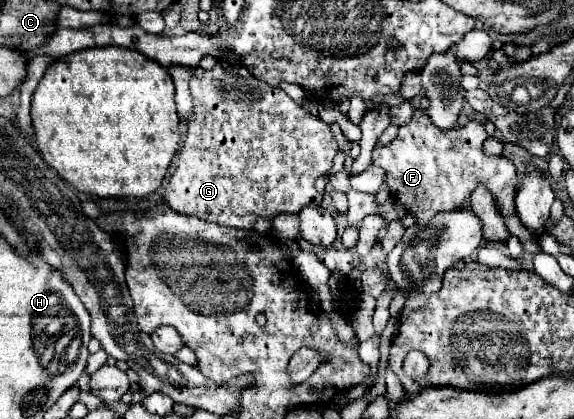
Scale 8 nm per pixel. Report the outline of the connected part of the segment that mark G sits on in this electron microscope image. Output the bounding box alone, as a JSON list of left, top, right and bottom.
[164,62,338,230]

